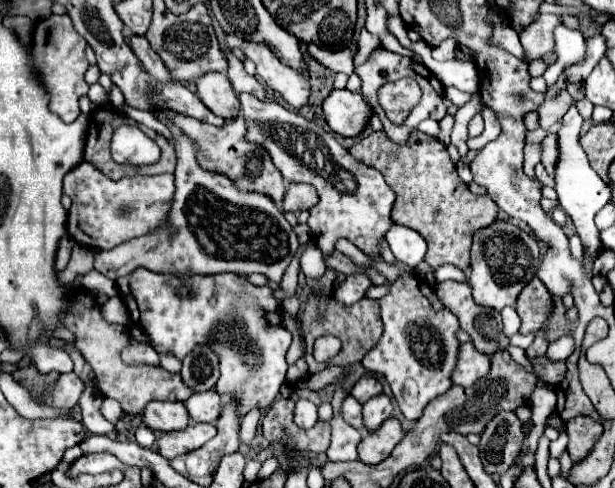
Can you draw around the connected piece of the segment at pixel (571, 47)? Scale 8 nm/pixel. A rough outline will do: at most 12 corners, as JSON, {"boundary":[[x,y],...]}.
{"boundary":[[564,24],[554,28],[556,62],[543,78],[548,86],[568,66],[586,58],[586,44],[580,30]]}

